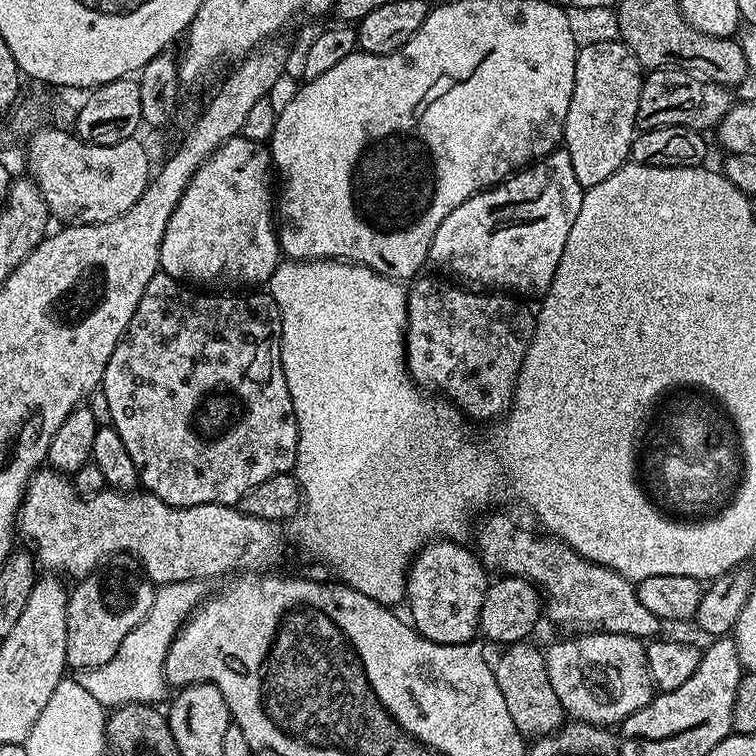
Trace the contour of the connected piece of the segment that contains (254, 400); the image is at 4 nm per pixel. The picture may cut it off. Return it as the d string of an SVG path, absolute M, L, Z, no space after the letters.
M156 272L154 278L150 278L150 283L146 285L146 291L142 293L142 302L138 302L138 310L134 310L130 326L114 346L110 362L106 362L102 381L104 404L108 407L109 418L112 419L109 420L111 427L116 429L118 438L122 438L122 446L126 446L126 451L134 461L140 484L162 502L175 508L203 504L239 505L241 498L250 494L254 486L262 486L266 478L274 478L283 472L291 473L296 467L298 426L290 390L286 386L286 374L282 370L280 357L282 322L278 302L274 302L272 295L264 290L252 290L247 294L212 294L216 296L207 296L204 292L207 291L193 290L189 285L170 278L164 272Z

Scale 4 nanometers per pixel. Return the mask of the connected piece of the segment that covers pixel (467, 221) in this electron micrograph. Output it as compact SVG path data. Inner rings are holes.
M565 150L552 152L535 164L513 172L508 179L493 184L491 188L475 192L473 196L466 198L466 202L462 202L462 206L450 210L442 226L438 226L437 232L434 233L434 242L430 242L428 259L431 267L449 272L444 274L453 281L463 282L468 286L499 290L517 298L543 297L550 282L554 282L554 270L558 270L562 250L566 250L570 226L574 226L574 218L578 218L578 210L582 210L585 191L574 174L570 154Z

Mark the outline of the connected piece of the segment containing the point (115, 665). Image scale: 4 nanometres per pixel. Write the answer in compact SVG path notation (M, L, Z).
M198 580L159 585L150 614L142 623L134 626L126 638L122 638L122 646L118 646L118 654L114 654L110 662L102 662L102 666L79 673L81 686L96 701L102 702L106 710L120 708L123 704L163 705L170 696L170 685L164 679L166 654L176 633L184 627L184 621L200 607L200 588L202 584Z

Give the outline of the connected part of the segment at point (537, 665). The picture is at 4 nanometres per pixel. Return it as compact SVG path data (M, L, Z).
M532 642L509 644L501 652L504 653L494 660L494 671L498 690L502 690L502 699L506 701L506 710L510 710L510 718L514 718L514 726L525 738L551 736L565 723L566 713L562 702L558 702L558 694L554 694L554 686L550 686L544 652L536 649Z

